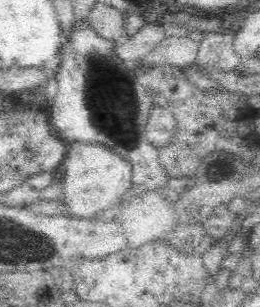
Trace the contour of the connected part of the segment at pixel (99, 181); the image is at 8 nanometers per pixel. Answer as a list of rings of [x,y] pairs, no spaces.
[[[80,142],[67,145],[66,153],[55,172],[57,182],[61,187],[58,211],[66,217],[92,219],[100,211],[106,211],[114,207],[116,203],[120,203],[120,197],[124,193],[132,192],[128,191],[128,187],[132,187],[130,165],[114,151],[102,146],[84,145]]]

